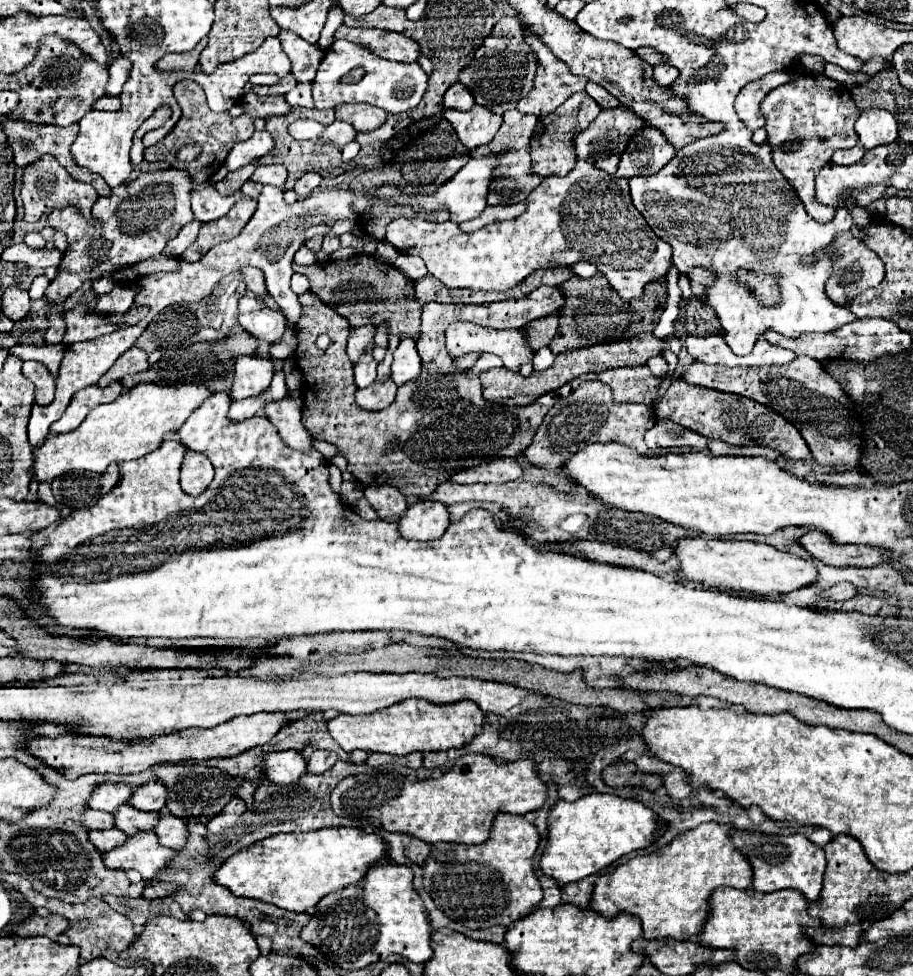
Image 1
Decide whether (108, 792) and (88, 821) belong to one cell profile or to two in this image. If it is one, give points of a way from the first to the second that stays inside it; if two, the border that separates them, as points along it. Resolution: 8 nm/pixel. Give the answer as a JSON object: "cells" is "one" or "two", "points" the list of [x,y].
{"cells":"two","points":[[88,808],[92,810],[104,811],[113,814]]}

